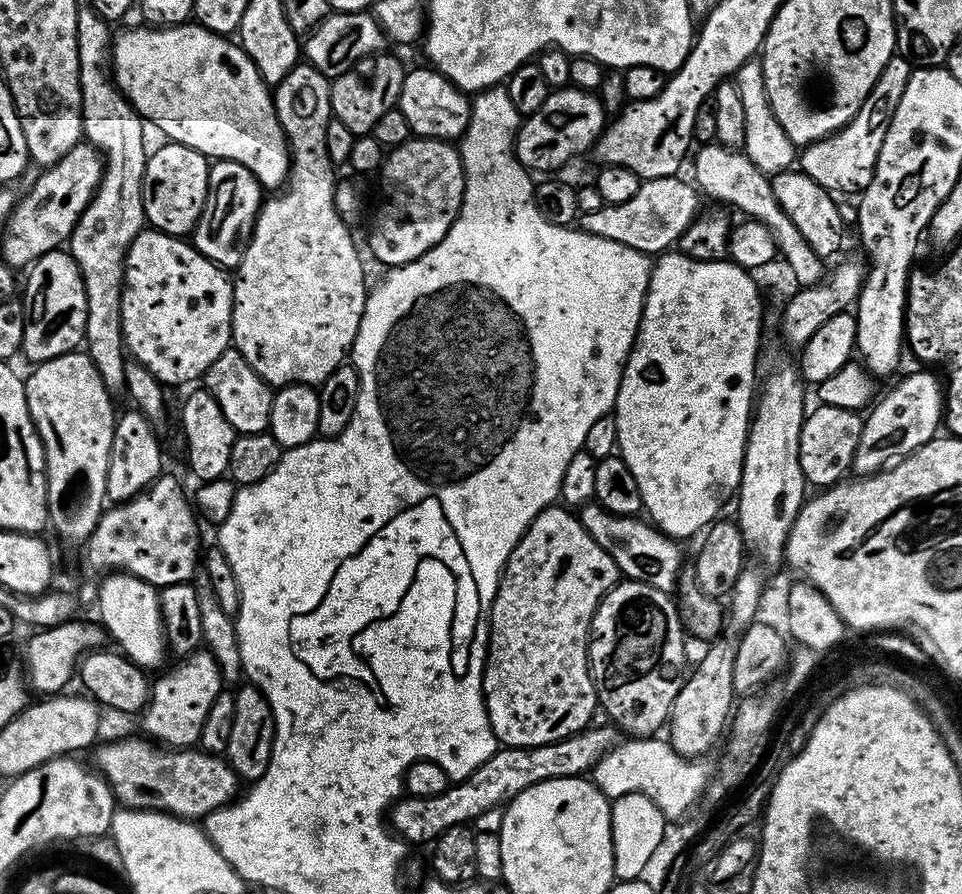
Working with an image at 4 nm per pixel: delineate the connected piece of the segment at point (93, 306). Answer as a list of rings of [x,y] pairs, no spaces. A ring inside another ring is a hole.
[[[84,6],[77,11],[76,41],[82,94],[80,117],[84,127],[82,136],[100,151],[104,162],[104,177],[96,187],[92,201],[74,226],[70,251],[74,262],[78,262],[82,282],[86,286],[83,347],[109,393],[117,394],[116,392],[125,391],[126,378],[126,345],[122,330],[124,259],[136,235],[146,227],[142,190],[150,152],[149,149],[144,149],[145,121],[136,111],[133,101],[121,92],[119,83],[110,75],[110,49],[114,44],[114,32],[108,28],[111,28],[109,21],[103,20],[91,7]]]

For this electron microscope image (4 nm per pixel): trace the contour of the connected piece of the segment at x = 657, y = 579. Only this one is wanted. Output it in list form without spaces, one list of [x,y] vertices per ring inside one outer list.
[[[595,502],[579,509],[578,519],[592,540],[598,542],[598,546],[602,546],[602,550],[606,550],[610,558],[614,558],[614,562],[620,567],[621,577],[646,582],[666,593],[671,593],[677,587],[677,577],[682,567],[680,548],[676,545],[679,543],[673,537],[665,536],[647,519],[616,516]]]

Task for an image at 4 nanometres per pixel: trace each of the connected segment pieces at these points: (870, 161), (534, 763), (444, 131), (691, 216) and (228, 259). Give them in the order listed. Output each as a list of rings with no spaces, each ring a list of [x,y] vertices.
[[[893,54],[890,62],[878,74],[878,82],[870,90],[866,102],[854,114],[854,118],[837,132],[827,136],[825,140],[814,140],[799,153],[798,168],[818,186],[830,193],[853,192],[859,194],[874,178],[874,170],[878,162],[878,154],[882,150],[882,142],[886,142],[886,130],[892,121],[898,102],[902,102],[902,94],[906,91],[906,82],[910,78],[913,65],[903,55]]]
[[[604,722],[601,728],[596,727],[589,726],[558,742],[550,742],[533,748],[497,747],[495,754],[486,762],[482,762],[482,766],[478,766],[461,779],[464,780],[461,784],[453,783],[442,794],[405,795],[403,798],[397,799],[390,812],[390,824],[395,835],[409,845],[427,844],[428,846],[450,827],[467,825],[472,822],[470,820],[476,820],[479,816],[486,815],[491,808],[498,807],[497,809],[499,809],[501,806],[507,805],[509,800],[522,794],[522,790],[526,790],[538,782],[546,782],[554,778],[570,778],[571,776],[583,777],[585,774],[591,773],[596,763],[605,759],[610,749],[618,742],[617,729],[611,723]]]
[[[428,66],[423,67],[413,72],[412,69],[405,71],[398,107],[402,114],[406,114],[406,122],[410,122],[413,137],[459,141],[470,122],[472,106],[469,97],[455,88],[440,72]]]
[[[683,175],[667,176],[666,178],[654,178],[653,180],[641,180],[638,186],[638,194],[630,198],[627,202],[618,202],[617,204],[604,204],[596,208],[593,212],[585,211],[579,217],[578,224],[583,231],[593,232],[595,236],[601,236],[614,242],[622,242],[622,246],[633,248],[645,254],[663,254],[673,247],[672,244],[680,235],[687,233],[696,221],[697,216],[702,211],[701,193],[698,191],[695,183],[683,180]]]
[[[217,159],[209,167],[208,191],[190,232],[192,247],[225,270],[239,268],[242,241],[252,235],[256,215],[260,212],[262,203],[260,194],[262,187],[250,170],[236,161]]]

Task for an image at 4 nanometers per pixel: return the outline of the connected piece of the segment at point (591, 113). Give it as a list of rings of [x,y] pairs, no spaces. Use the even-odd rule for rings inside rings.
[[[565,86],[549,91],[546,102],[538,110],[523,117],[516,132],[516,161],[533,173],[552,174],[555,168],[571,162],[575,156],[591,149],[606,127],[606,109],[599,95],[586,88]]]

